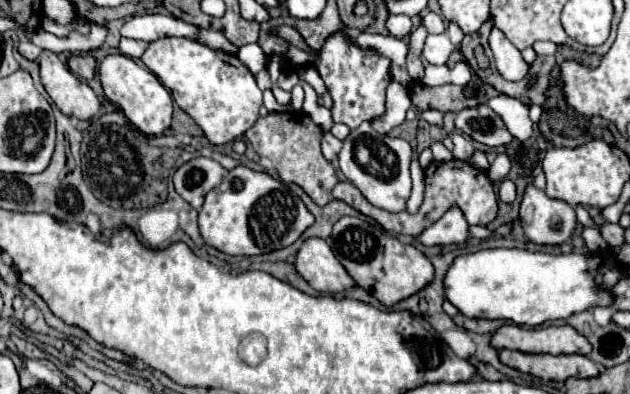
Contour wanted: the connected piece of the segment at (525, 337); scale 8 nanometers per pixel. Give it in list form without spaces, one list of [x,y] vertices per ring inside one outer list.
[[[505,324],[493,338],[491,346],[495,350],[517,350],[525,354],[589,354],[591,344],[585,336],[577,334],[571,326],[547,326],[547,328],[527,328]]]

